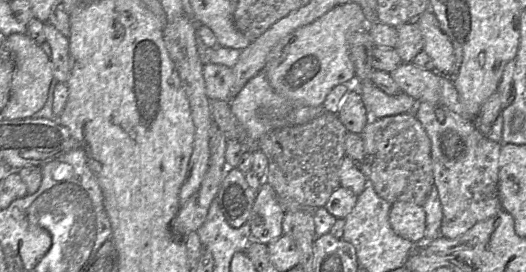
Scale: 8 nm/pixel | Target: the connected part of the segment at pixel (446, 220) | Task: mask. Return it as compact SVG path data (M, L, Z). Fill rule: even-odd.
M441 76L437 102L417 102L413 111L431 142L434 185L442 206L442 237L454 239L472 228L476 223L497 215L503 210L498 191L499 155L504 143L494 142L483 135L474 125L473 119L464 114L459 94L450 77Z

